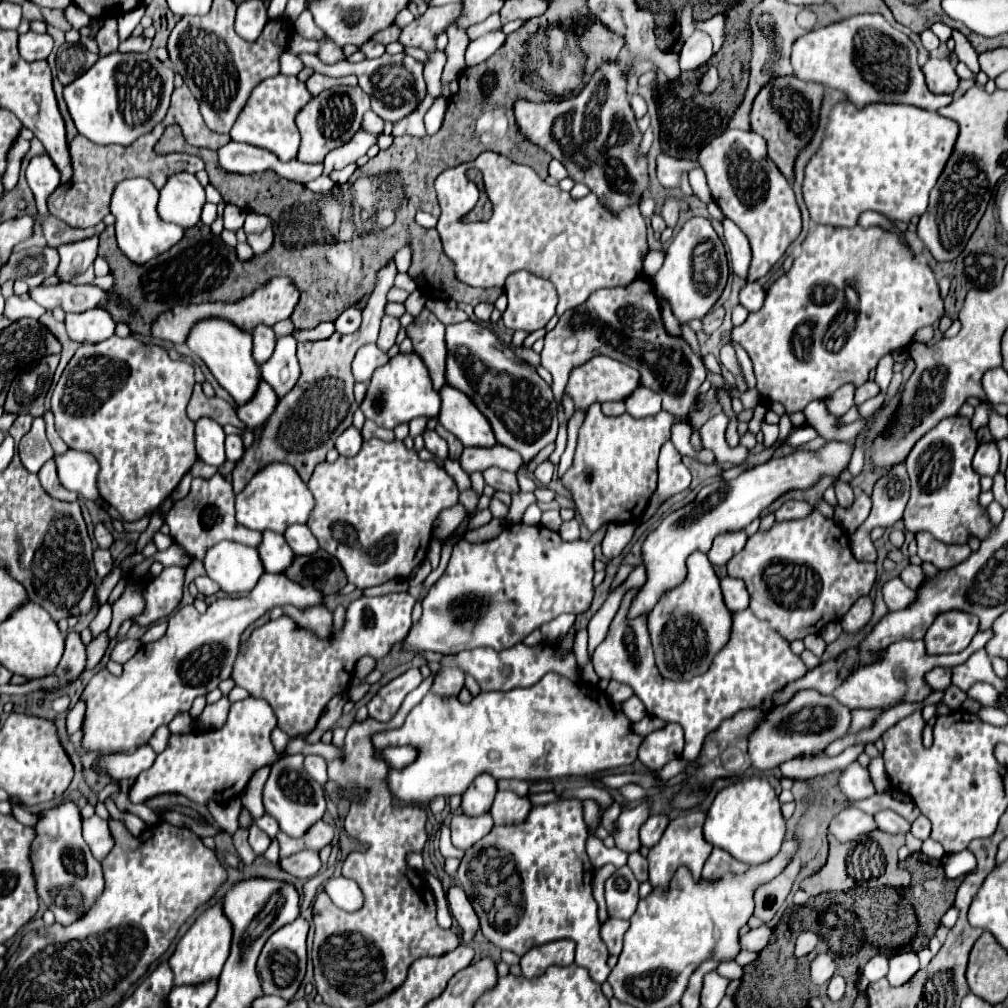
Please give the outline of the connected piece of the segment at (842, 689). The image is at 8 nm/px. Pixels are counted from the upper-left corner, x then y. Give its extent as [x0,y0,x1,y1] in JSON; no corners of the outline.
[834,631,990,711]

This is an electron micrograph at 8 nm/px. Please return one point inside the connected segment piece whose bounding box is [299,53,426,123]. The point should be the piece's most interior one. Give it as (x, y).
(395, 84)

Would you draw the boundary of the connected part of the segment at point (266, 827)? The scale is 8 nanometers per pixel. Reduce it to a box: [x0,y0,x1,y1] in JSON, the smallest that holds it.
[256,815,280,839]

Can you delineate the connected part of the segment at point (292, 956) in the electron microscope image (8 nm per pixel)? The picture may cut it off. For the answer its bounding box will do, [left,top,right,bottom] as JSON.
[256,917,308,1001]

